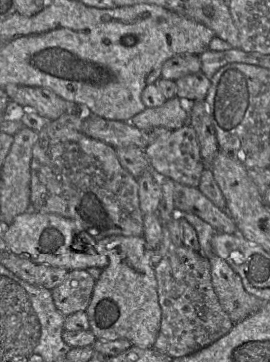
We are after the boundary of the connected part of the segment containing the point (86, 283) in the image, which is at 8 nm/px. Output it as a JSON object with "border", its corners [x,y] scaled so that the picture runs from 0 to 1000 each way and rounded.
{"border":[[[319,746],[256,749],[226,785],[189,801],[207,854],[252,873],[322,854],[356,773]]]}

